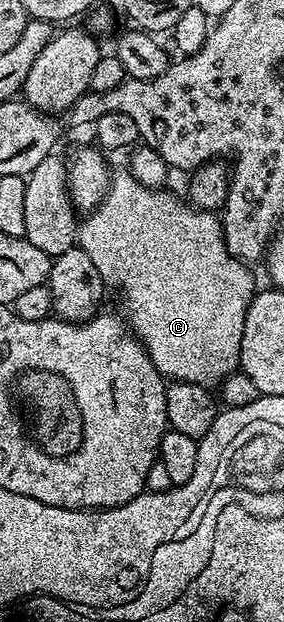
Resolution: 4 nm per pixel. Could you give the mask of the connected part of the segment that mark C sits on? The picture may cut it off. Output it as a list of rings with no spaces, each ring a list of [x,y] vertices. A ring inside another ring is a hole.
[[[131,172],[124,174],[113,173],[108,183],[108,191],[104,193],[104,199],[91,207],[88,219],[81,221],[78,226],[78,246],[90,256],[94,268],[98,268],[98,276],[102,276],[105,287],[114,289],[120,293],[120,306],[122,317],[128,324],[129,330],[144,346],[144,351],[150,356],[154,368],[164,375],[165,379],[172,382],[189,382],[207,388],[215,388],[220,381],[223,383],[237,373],[240,364],[240,349],[242,348],[242,328],[246,324],[246,308],[252,303],[253,294],[257,293],[258,286],[252,283],[252,274],[247,265],[236,259],[230,253],[224,243],[224,227],[221,219],[212,212],[201,212],[193,208],[187,201],[179,202],[172,194],[160,194],[159,189],[145,186],[138,181]]]

